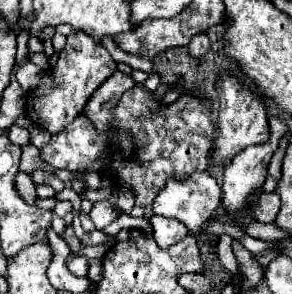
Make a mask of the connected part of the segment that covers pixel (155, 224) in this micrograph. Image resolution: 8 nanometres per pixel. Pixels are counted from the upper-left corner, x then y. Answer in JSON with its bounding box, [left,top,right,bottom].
[150,216,188,248]

